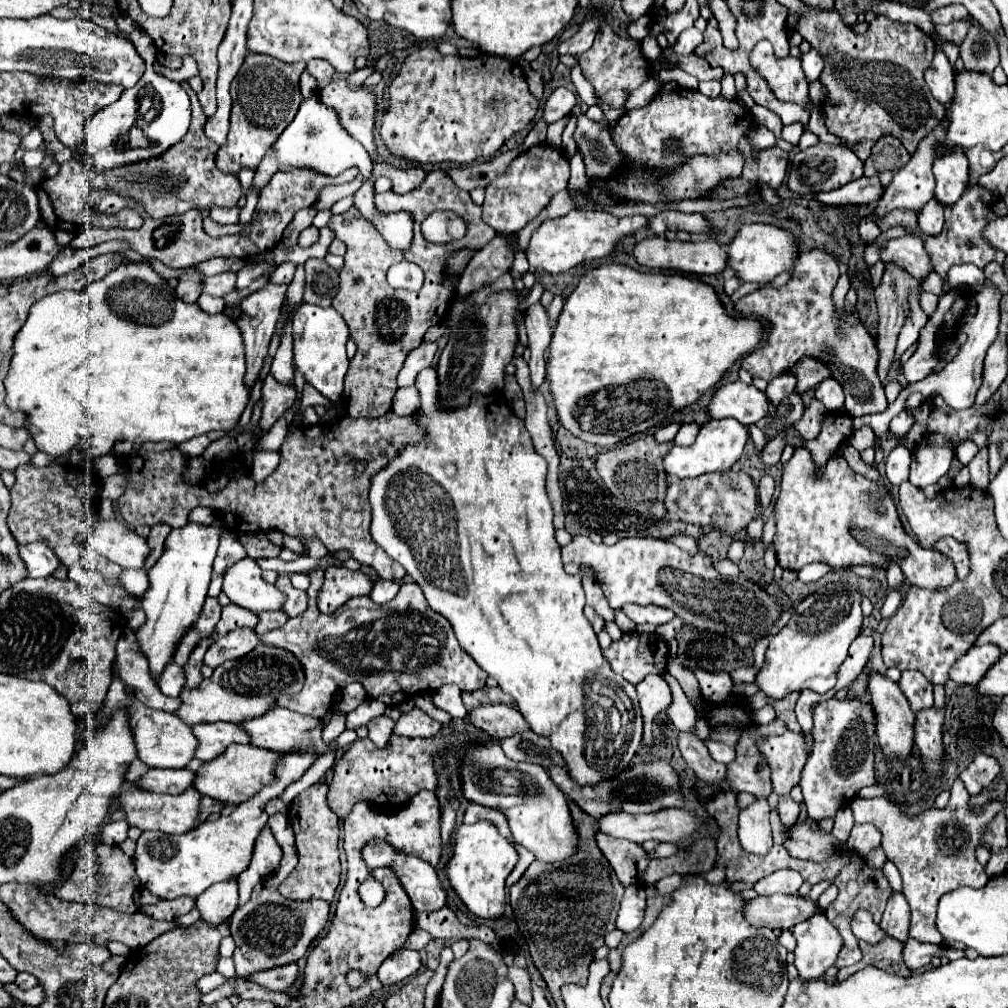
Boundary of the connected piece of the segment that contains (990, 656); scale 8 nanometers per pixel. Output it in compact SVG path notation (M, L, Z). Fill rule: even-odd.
M972 645L954 667L950 667L950 679L958 685L976 685L982 675L1000 659L1000 649L994 645Z

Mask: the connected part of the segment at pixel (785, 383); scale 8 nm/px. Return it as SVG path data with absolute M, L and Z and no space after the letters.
M784 373L782 377L774 377L768 387L764 389L766 397L770 399L770 403L778 405L784 397L794 392L796 386L796 378L790 373Z

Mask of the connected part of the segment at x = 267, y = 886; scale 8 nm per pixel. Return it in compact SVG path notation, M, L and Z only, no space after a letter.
M272 815L268 819L268 825L278 841L278 845L284 851L282 865L276 873L268 875L264 881L260 881L252 897L246 905L240 905L232 919L230 919L230 935L236 941L236 951L234 951L234 965L236 965L236 977L246 979L246 975L282 967L288 963L296 963L298 959L304 957L312 941L322 933L322 929L328 923L328 903L326 901L292 901L286 899L278 893L278 883L282 883L288 873L296 867L298 855L294 847L294 833L290 829L290 823L286 815Z

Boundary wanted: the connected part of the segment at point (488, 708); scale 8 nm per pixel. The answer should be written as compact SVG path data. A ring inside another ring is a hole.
M482 705L478 709L468 711L468 721L476 729L488 733L494 739L504 739L514 735L516 731L526 731L528 723L520 715L520 711L512 705Z

